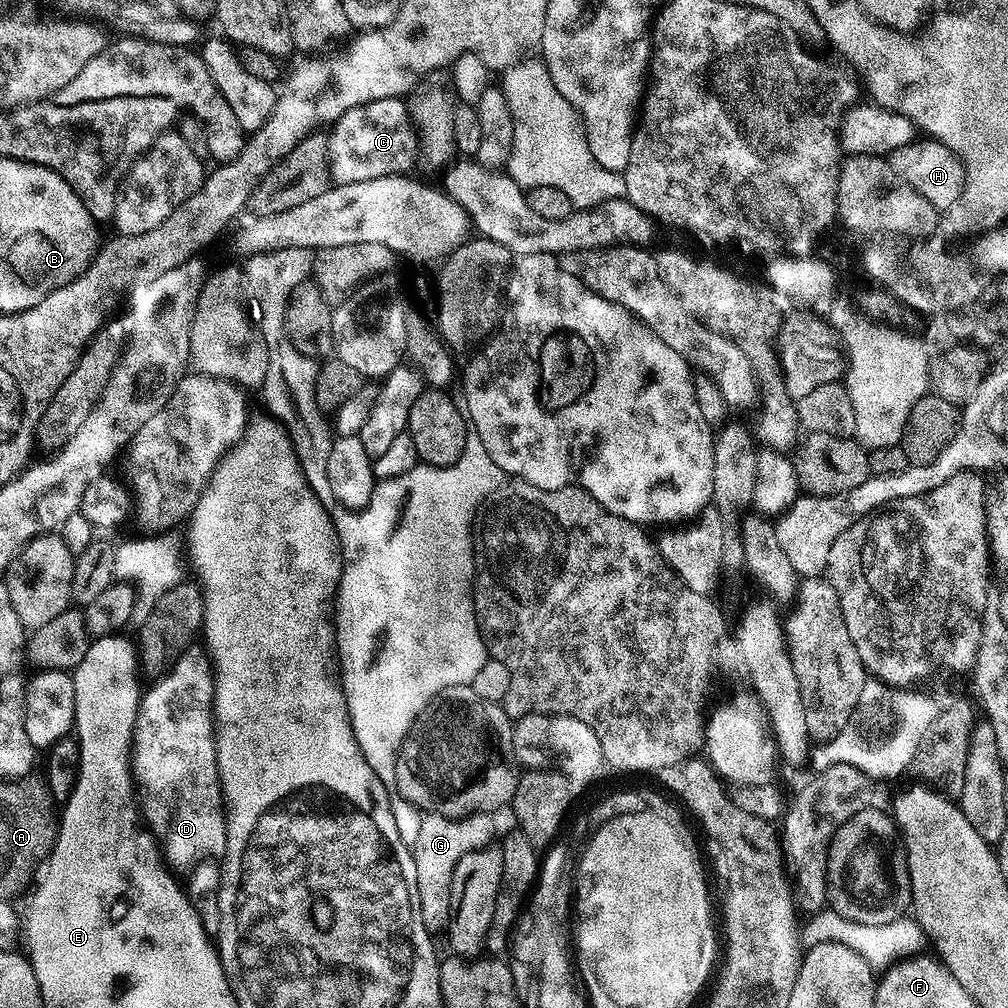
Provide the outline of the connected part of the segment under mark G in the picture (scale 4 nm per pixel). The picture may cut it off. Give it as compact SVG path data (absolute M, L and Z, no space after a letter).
M476 812L473 816L459 818L421 815L418 838L410 847L414 858L414 870L418 870L418 902L422 906L424 924L431 925L432 916L451 917L454 911L452 895L454 870L458 862L466 858L468 852L474 852L477 848L487 848L497 839L496 824L492 819L487 812Z

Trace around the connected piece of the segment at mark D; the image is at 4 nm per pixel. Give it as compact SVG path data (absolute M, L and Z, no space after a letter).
M193 646L187 648L178 658L176 665L164 676L155 681L152 689L145 691L140 697L140 709L134 722L132 731L132 747L130 749L130 771L138 789L138 807L142 813L143 823L149 832L156 837L169 869L177 873L191 873L204 861L215 861L223 857L226 850L226 821L224 820L224 795L220 789L220 775L218 774L218 762L216 761L216 730L212 723L212 663L208 659L208 653L203 647Z

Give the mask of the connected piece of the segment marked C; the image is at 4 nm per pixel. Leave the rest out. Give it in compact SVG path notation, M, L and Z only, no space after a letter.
M382 98L374 102L366 102L362 106L354 106L354 110L346 110L342 118L331 125L328 138L328 174L332 184L349 184L350 182L370 182L370 178L398 176L411 173L412 163L418 160L418 141L416 129L412 126L412 116L408 105L400 98Z

